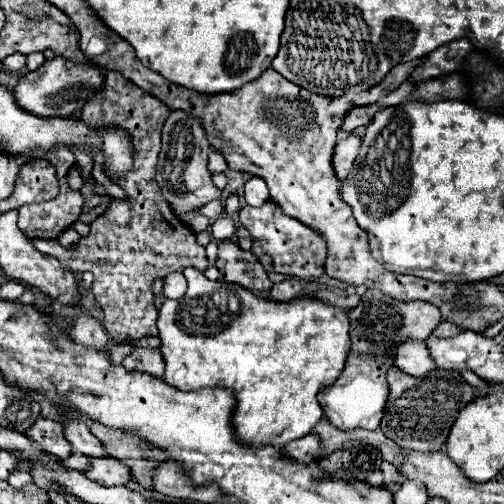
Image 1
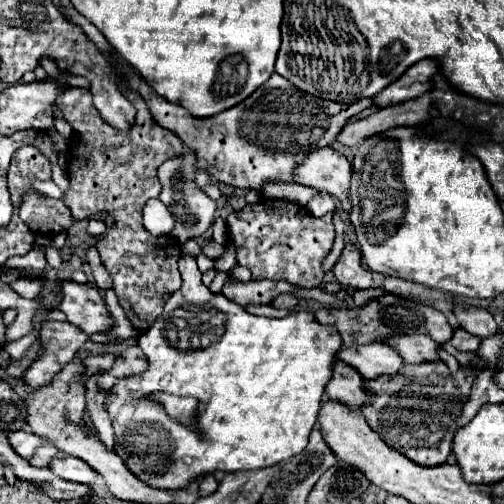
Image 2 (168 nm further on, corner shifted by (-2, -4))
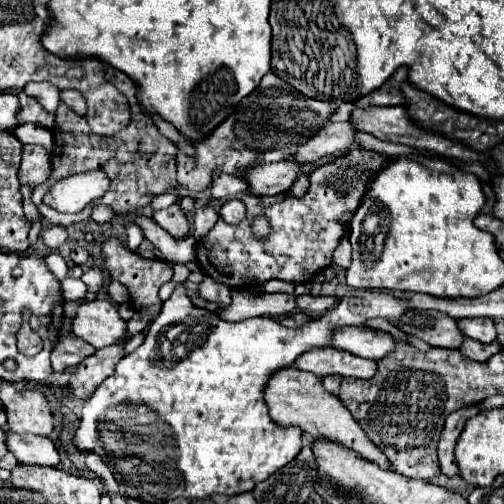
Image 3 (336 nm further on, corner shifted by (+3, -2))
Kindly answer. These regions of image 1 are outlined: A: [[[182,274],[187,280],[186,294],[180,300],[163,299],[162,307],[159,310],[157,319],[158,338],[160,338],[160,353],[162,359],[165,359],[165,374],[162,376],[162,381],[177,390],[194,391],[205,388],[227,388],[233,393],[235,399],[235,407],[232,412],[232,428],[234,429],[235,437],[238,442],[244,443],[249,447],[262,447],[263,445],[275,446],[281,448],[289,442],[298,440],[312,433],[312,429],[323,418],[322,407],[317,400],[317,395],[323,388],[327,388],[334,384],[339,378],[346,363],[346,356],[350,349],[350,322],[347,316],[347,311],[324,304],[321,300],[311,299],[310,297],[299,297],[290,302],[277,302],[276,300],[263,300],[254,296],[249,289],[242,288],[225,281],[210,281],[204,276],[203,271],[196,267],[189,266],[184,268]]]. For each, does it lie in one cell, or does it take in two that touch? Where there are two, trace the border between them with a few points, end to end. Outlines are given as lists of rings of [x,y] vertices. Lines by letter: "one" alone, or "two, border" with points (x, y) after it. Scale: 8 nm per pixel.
A: one

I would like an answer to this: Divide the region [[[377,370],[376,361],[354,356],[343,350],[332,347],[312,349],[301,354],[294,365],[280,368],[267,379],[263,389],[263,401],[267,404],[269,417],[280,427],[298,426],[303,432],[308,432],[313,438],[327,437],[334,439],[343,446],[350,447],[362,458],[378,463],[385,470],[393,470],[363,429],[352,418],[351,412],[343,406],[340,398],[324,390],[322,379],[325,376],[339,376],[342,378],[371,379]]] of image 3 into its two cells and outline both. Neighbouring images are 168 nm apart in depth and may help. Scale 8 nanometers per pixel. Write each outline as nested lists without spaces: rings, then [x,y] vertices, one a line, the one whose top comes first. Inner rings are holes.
[[[332,347],[312,349],[301,354],[294,366],[311,372],[323,379],[325,376],[342,378],[371,379],[377,370],[376,361],[354,356]]]
[[[294,365],[280,368],[267,379],[263,389],[263,401],[267,404],[269,417],[280,427],[298,426],[302,433],[308,432],[313,438],[334,439],[335,442],[358,452],[362,458],[378,463],[385,470],[393,470],[392,466],[388,465],[387,457],[372,445],[367,434],[355,418],[352,418],[351,412],[343,406],[340,398],[324,390],[322,379],[316,374],[299,370]]]

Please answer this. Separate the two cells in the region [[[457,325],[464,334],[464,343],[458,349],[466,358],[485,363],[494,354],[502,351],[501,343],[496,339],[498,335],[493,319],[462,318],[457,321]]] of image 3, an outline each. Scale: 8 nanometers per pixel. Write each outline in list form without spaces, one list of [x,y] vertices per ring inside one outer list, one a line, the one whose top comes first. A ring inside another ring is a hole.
[[[462,318],[457,321],[457,325],[459,325],[459,329],[463,331],[464,337],[469,337],[483,344],[493,343],[498,336],[495,322],[491,318]]]
[[[464,337],[464,343],[462,347],[458,348],[466,358],[477,362],[485,363],[489,358],[492,358],[494,354],[501,352],[501,343],[493,341],[491,344],[483,344],[482,342],[472,340],[469,337]]]

